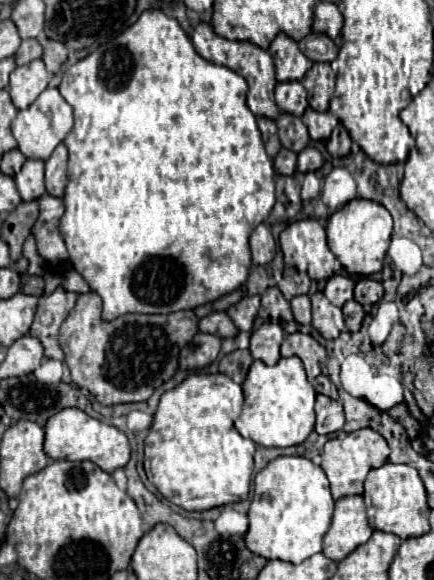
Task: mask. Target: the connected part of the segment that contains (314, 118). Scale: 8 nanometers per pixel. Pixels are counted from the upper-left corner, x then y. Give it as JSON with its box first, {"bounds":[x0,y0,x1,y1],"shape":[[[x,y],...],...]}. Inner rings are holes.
{"bounds":[301,108,339,140],"shape":[[[307,108],[301,120],[307,126],[311,140],[327,140],[333,128],[339,124],[339,120],[331,112],[317,112],[313,108]]]}

